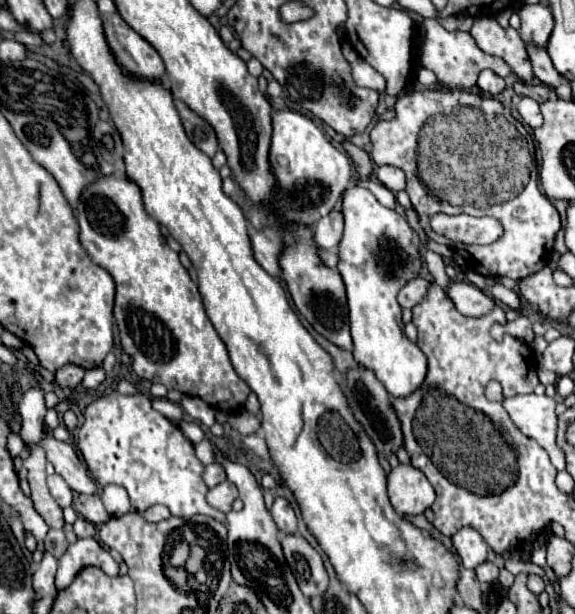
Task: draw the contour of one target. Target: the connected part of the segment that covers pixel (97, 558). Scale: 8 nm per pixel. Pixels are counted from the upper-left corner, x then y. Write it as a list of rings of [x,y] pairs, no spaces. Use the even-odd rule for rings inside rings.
[[[95,538],[77,540],[75,544],[69,546],[69,550],[59,560],[59,590],[67,588],[77,576],[77,572],[85,566],[103,568],[103,572],[109,576],[119,574],[117,562],[111,558],[111,554],[105,548],[99,546]]]

